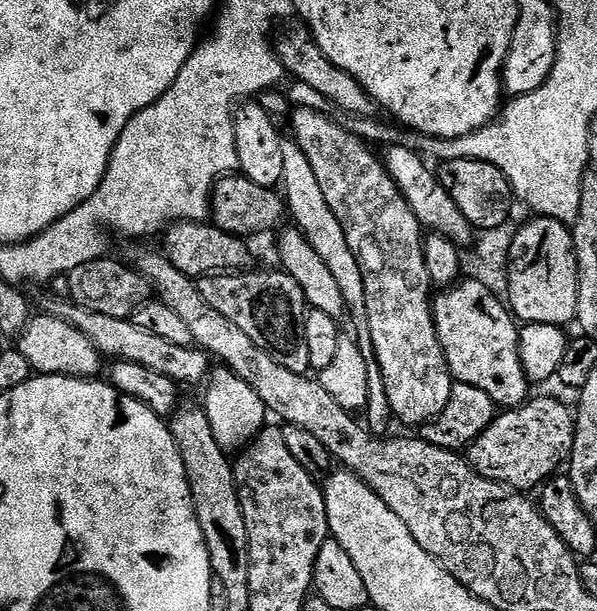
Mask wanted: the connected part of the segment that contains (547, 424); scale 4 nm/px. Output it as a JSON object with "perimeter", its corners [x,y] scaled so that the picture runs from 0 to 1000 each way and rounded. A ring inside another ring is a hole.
{"perimeter":[[[930,650],[884,655],[868,669],[838,674],[829,691],[792,727],[782,730],[782,759],[821,787],[851,794],[858,804],[901,802],[938,773],[936,759],[956,746],[963,723],[963,679]]]}

